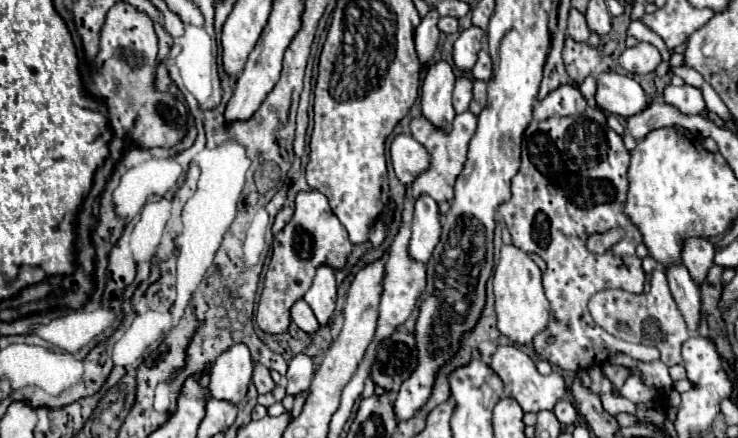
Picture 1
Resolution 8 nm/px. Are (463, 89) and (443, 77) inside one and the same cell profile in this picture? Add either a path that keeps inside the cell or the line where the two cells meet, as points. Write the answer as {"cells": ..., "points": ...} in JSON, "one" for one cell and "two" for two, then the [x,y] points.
{"cells":"two","points":[[457,73],[457,78],[453,89],[453,107],[457,113]]}

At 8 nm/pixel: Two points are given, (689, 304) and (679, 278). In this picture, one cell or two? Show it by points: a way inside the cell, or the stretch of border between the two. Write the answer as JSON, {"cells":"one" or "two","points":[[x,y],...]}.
{"cells":"one","points":[[688,290]]}

